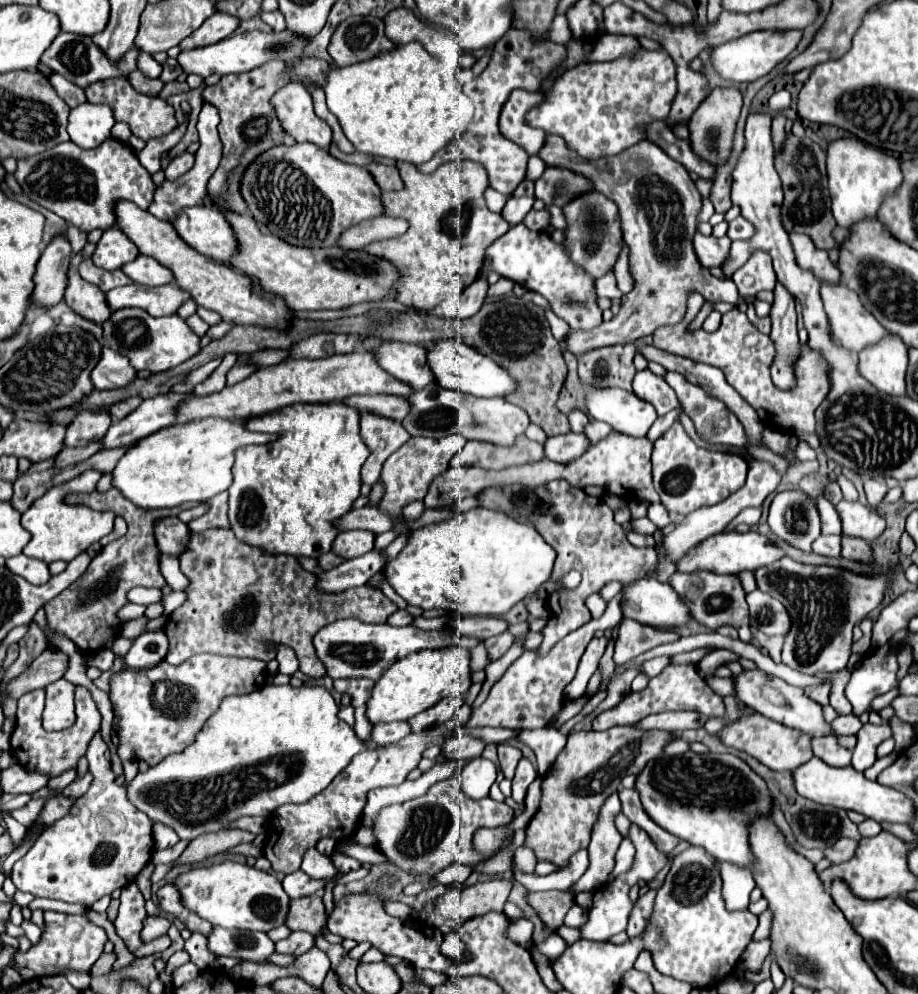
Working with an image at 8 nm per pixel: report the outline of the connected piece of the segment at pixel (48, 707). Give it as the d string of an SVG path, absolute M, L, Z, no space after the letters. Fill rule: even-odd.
M66 678L56 680L46 686L46 700L42 725L47 731L60 731L70 728L76 720L74 716L74 688L76 684Z

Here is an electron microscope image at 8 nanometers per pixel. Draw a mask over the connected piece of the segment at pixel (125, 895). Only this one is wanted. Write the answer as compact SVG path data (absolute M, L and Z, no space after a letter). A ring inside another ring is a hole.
M130 882L126 888L122 888L120 894L120 910L118 910L118 918L114 922L118 936L126 942L128 950L136 956L136 958L144 958L156 952L162 952L170 946L170 938L162 936L156 938L148 944L144 944L140 940L140 930L142 930L142 920L146 918L146 908L144 908L144 896L140 894L136 882Z

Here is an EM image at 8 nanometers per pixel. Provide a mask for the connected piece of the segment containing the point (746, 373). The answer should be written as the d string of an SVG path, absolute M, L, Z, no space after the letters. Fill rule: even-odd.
M690 292L686 300L686 316L678 324L662 326L654 330L654 346L660 350L666 350L670 354L678 354L682 358L690 358L694 362L704 362L710 366L716 366L724 372L730 386L758 412L760 420L768 428L784 428L786 432L816 432L816 420L814 412L822 400L826 400L826 392L830 392L830 364L826 364L826 358L822 352L814 352L808 344L802 346L800 358L796 360L794 372L796 372L796 386L790 390L780 390L770 380L770 364L776 356L774 340L770 340L768 334L762 334L744 312L738 308L730 310L722 316L722 324L716 332L704 332L698 330L694 334L686 332L686 326L694 320L696 312L700 308L700 296Z

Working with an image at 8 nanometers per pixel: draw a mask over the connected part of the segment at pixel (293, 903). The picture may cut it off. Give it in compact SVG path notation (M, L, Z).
M306 896L290 900L290 912L286 916L286 926L290 930L302 930L318 934L326 926L326 912L320 896Z

